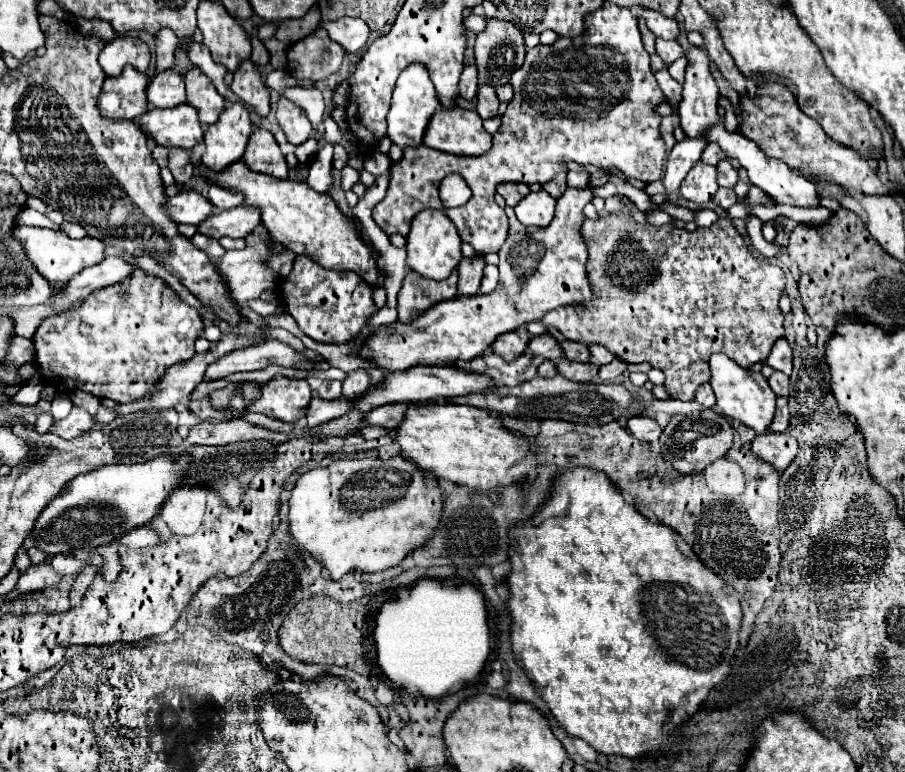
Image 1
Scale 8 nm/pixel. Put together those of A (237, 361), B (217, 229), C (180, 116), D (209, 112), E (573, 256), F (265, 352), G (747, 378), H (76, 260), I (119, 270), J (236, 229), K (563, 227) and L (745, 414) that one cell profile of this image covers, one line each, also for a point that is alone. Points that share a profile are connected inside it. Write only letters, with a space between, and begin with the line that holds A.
A F
B J
C
D
E K
G L
H
I

